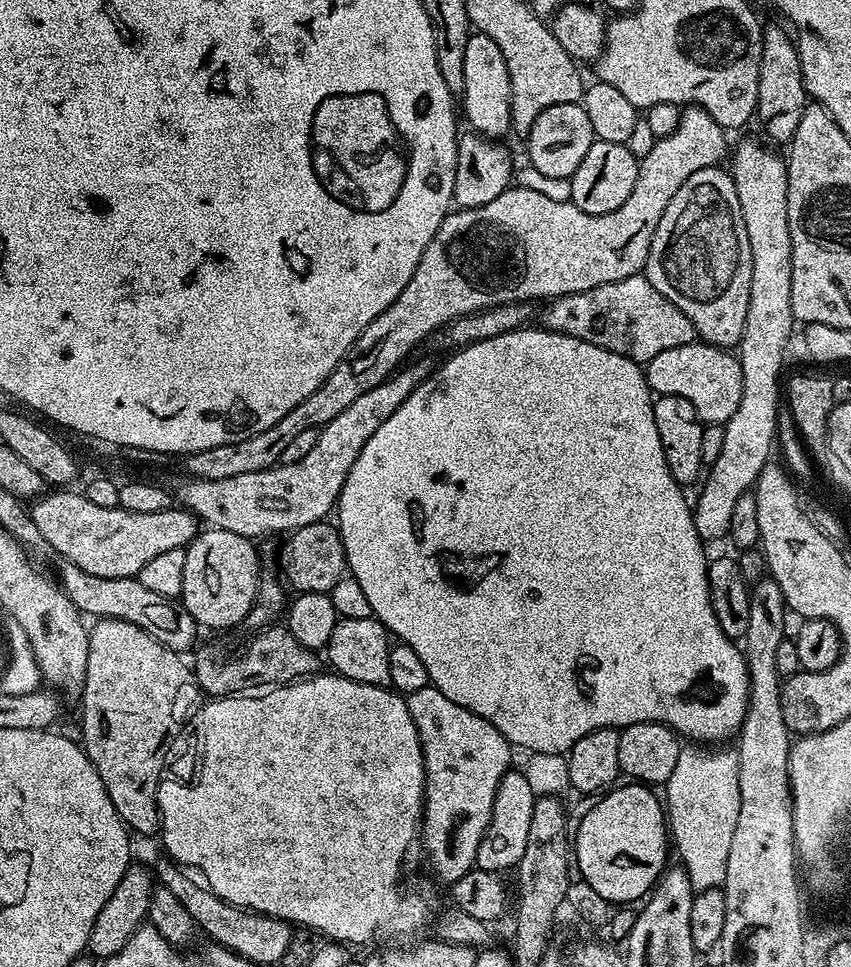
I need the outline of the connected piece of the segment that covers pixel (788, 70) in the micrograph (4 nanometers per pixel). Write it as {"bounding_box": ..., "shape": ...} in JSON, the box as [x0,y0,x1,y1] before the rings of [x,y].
{"bounding_box":[756,28,809,146],"shape":[[[780,28],[763,29],[764,49],[758,66],[758,102],[756,116],[764,127],[764,132],[777,145],[784,146],[791,141],[794,130],[798,130],[798,121],[802,119],[805,104],[809,103],[808,91],[804,88],[800,52],[796,41]]]}

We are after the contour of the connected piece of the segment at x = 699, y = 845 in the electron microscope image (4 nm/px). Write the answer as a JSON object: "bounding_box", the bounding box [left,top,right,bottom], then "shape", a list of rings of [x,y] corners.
{"bounding_box":[666,746,738,892],"shape":[[[728,746],[681,747],[674,774],[670,774],[667,783],[666,820],[670,825],[670,840],[696,892],[723,885],[734,826],[738,826],[738,758],[731,747],[724,747]]]}

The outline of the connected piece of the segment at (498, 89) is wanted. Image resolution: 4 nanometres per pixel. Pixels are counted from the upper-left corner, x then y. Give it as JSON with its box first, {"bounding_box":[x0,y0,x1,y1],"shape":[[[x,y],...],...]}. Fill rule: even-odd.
{"bounding_box":[462,32,512,138],"shape":[[[476,32],[469,35],[466,42],[466,62],[464,63],[464,94],[462,97],[464,112],[468,115],[471,131],[478,132],[489,138],[504,138],[508,136],[512,127],[512,87],[510,74],[506,70],[506,58],[502,58],[502,50],[486,34]]]}

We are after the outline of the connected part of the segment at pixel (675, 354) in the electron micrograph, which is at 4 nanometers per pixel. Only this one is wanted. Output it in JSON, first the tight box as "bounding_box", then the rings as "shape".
{"bounding_box":[646,342,742,425],"shape":[[[693,342],[686,346],[674,346],[674,350],[662,350],[662,354],[654,354],[654,358],[648,360],[646,375],[648,386],[656,396],[686,398],[704,424],[724,425],[734,410],[738,410],[738,402],[742,400],[742,366],[739,359],[731,351],[715,348],[712,344]]]}

